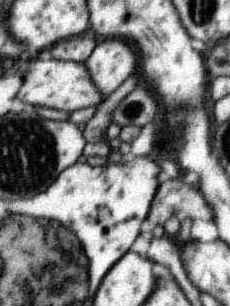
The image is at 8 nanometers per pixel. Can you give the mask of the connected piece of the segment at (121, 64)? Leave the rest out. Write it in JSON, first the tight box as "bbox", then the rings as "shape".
{"bbox":[85,39,140,97],"shape":[[[105,39],[97,45],[97,49],[93,51],[93,54],[89,57],[88,62],[85,63],[92,75],[92,81],[94,85],[104,93],[105,97],[108,97],[110,93],[114,93],[132,73],[140,69],[136,65],[136,55],[132,52],[132,49],[128,47],[124,39]]]}

